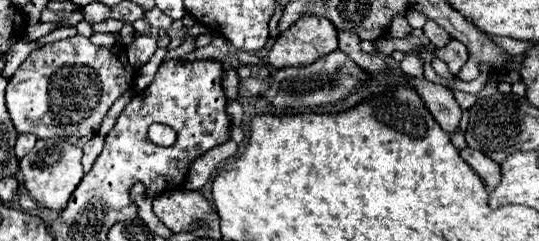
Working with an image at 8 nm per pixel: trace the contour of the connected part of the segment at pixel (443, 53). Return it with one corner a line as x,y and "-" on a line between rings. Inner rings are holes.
452,40
446,48
438,48
434,56
436,56
436,58
442,58
442,60
448,64
450,74
458,74
460,68
462,68
462,66
466,64
466,60
468,60
468,48
464,48
462,42

